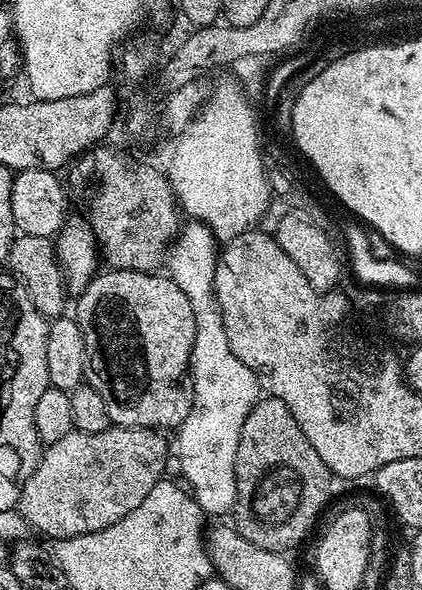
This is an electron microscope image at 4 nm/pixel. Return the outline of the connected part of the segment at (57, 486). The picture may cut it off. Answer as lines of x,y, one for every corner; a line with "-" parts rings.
113,425
97,434
73,430
61,441
45,447
39,466
20,491
18,510
26,518
29,527
46,534
50,540
97,533
98,530
114,525
130,514
165,475
168,456
170,460
170,444
164,441
164,436
163,431
152,428
124,428
120,425

